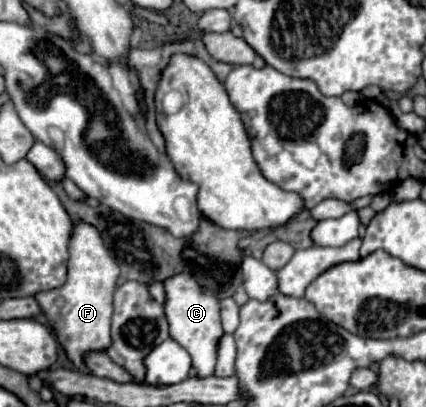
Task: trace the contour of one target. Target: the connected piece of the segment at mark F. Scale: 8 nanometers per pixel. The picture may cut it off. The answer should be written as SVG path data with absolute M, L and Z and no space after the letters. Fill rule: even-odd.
M86 221L74 223L68 251L70 251L70 259L68 259L66 283L58 289L34 295L34 299L40 303L48 323L54 327L56 337L64 347L68 359L74 363L76 369L80 369L82 373L88 373L82 355L86 351L104 351L110 347L112 295L116 289L120 267L116 267L116 261L112 259L112 255L108 255L108 249L104 247L104 241L100 239L100 233L96 231L96 227L92 227ZM56 297L66 299L64 307L54 305Z

